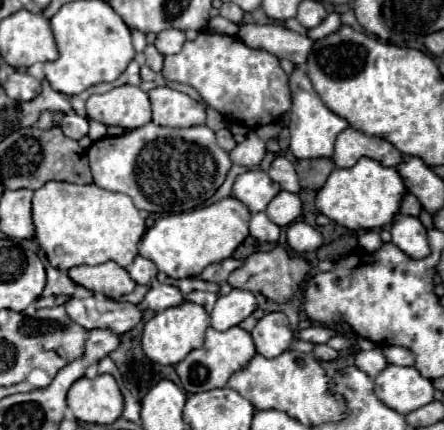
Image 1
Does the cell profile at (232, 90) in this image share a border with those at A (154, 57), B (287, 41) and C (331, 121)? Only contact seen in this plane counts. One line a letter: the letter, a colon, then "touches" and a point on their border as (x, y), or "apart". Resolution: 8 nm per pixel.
A: touches (162, 65)
B: touches (257, 48)
C: touches (289, 94)

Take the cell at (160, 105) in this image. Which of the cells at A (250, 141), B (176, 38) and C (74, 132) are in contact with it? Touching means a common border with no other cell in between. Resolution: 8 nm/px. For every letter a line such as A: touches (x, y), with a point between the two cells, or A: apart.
A: apart
B: apart
C: apart

